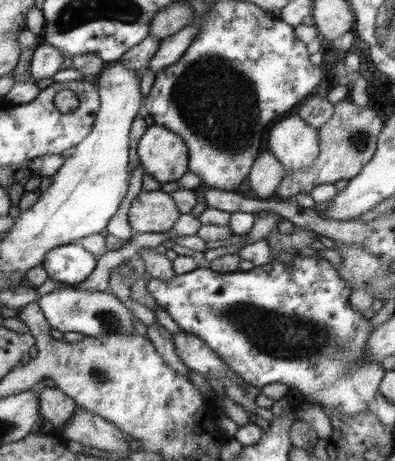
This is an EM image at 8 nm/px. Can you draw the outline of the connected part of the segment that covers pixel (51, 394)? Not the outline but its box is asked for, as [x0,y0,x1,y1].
[35,387,77,427]

